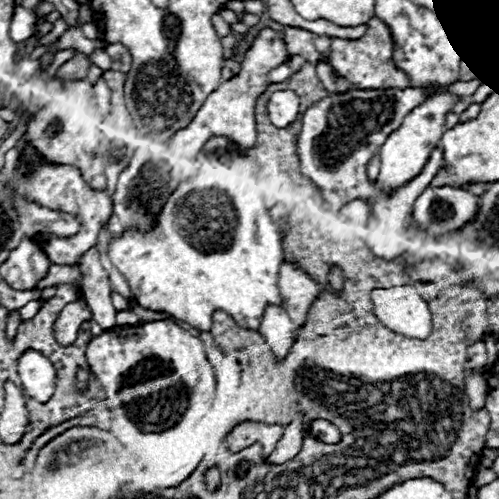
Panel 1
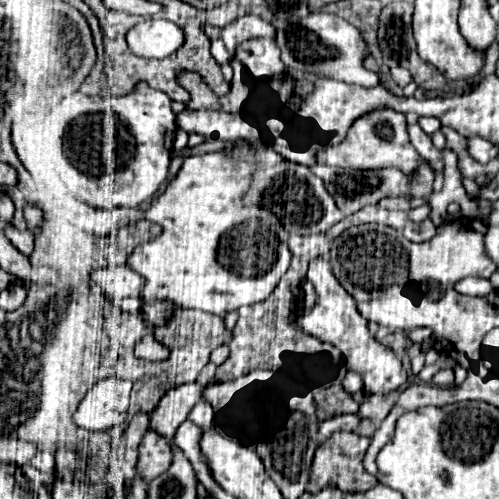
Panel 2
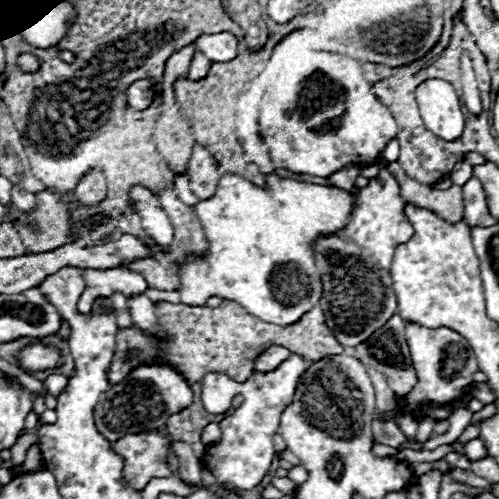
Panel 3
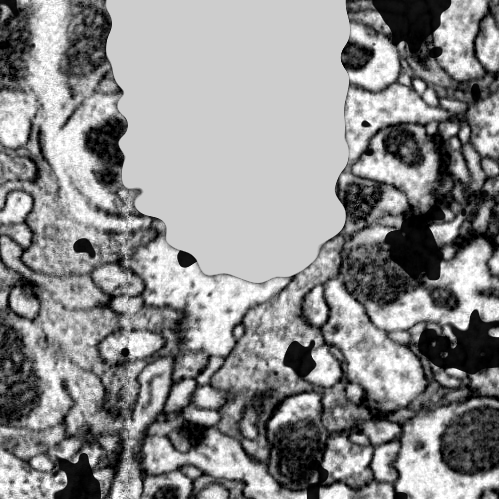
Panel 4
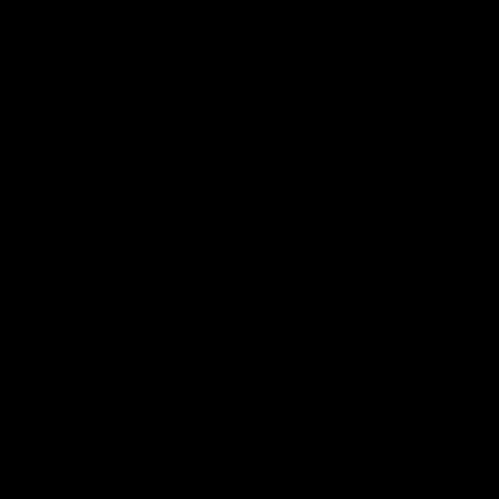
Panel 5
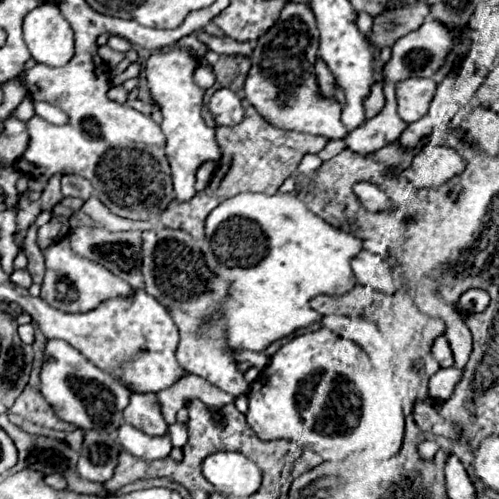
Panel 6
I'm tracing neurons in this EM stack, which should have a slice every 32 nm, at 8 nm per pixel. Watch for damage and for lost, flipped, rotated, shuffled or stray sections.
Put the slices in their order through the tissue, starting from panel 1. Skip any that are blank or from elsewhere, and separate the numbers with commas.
1, 2, 6, 3, 4

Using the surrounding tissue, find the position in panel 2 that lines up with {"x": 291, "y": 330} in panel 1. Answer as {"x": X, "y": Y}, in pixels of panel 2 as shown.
{"x": 119, "y": 293}

